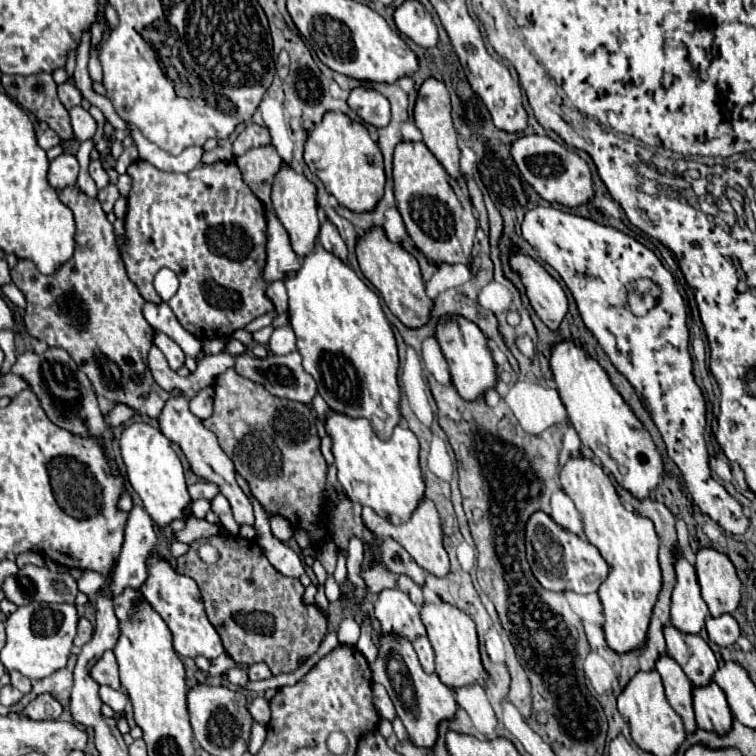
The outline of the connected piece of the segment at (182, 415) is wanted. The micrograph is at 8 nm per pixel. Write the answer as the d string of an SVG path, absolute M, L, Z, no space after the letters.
M184 393L180 395L170 395L170 399L164 403L164 409L158 417L158 425L160 425L160 431L170 439L174 441L176 445L180 445L182 453L186 455L192 471L200 477L204 477L206 481L210 483L216 483L222 491L222 495L230 501L232 505L232 511L234 511L234 519L236 523L248 523L248 525L254 525L254 513L252 513L252 503L248 501L248 497L244 495L244 491L238 487L236 479L234 479L234 465L232 465L232 459L220 449L218 441L216 441L216 435L212 431L208 431L202 421L190 413L188 409L188 397Z

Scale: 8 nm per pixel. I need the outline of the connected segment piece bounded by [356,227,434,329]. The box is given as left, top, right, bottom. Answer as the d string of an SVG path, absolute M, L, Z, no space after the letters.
M374 227L370 233L358 239L356 255L364 277L380 291L388 309L410 329L424 327L430 319L430 311L434 309L434 301L426 295L418 261L406 249L394 245L380 227Z

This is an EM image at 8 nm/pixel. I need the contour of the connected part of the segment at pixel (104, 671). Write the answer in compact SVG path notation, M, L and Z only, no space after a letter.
M106 651L106 653L96 661L96 665L92 667L90 675L92 675L92 679L94 679L98 685L108 685L108 687L112 687L112 689L122 689L120 679L118 679L118 665L116 665L116 659L114 659L114 653L112 653L112 651Z

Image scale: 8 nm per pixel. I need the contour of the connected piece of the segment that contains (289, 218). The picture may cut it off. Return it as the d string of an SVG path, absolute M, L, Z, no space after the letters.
M282 163L280 171L276 173L274 183L272 183L272 205L274 205L278 219L282 221L282 225L286 227L286 231L290 235L294 251L300 257L308 255L312 251L314 241L320 231L320 221L316 215L316 187L314 187L314 183L310 183L302 173L296 173L288 163Z

